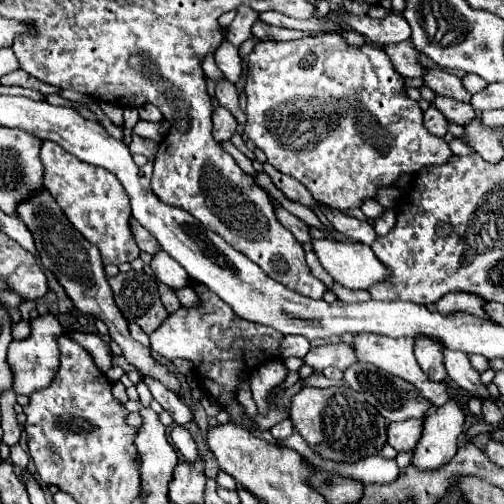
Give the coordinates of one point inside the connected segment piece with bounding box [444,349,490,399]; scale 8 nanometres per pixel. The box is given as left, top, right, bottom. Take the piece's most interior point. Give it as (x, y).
(458, 367)

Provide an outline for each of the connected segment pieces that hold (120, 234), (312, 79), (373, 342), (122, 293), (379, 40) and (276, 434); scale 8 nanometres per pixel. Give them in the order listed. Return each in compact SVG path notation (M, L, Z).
M42 141L40 159L44 165L44 187L52 193L52 197L62 207L72 225L100 249L104 265L120 265L126 261L134 261L140 249L128 225L130 201L120 181L106 169L82 163L68 151L60 149L60 145L56 143Z
M316 35L316 37L298 39L298 41L262 41L250 53L248 79L250 79L246 83L246 95L248 95L246 115L248 115L248 123L244 127L244 133L248 135L250 141L254 141L254 145L258 149L262 149L266 153L270 165L274 165L280 173L286 173L286 175L298 179L318 201L326 203L332 209L360 207L364 197L374 197L378 185L392 185L392 183L396 183L400 173L416 173L424 165L446 163L450 159L450 155L452 155L452 151L448 149L448 143L444 139L434 137L424 129L424 125L422 125L422 109L418 107L416 101L406 97L402 75L394 71L394 67L390 63L390 57L382 49L378 49L374 45L352 47L340 35Z
M356 335L356 341L354 341L354 351L356 351L356 357L358 361L364 361L364 363L372 363L392 375L398 375L410 383L414 383L414 387L434 405L434 407L440 407L444 405L446 401L450 401L448 397L448 385L444 383L430 383L428 377L422 373L422 369L418 367L416 359L414 359L414 339L410 337L400 337L400 339L392 339L392 337L376 337L376 335Z
M128 271L118 273L108 279L114 301L122 315L138 323L148 335L168 317L168 311L164 309L156 283L146 271Z
M342 15L344 21L360 35L364 35L374 45L390 45L390 43L402 43L410 39L410 27L400 15L388 15L384 19L372 19L372 17L350 17Z
M290 418L284 419L278 425L276 424L270 429L271 435L278 441L284 440L285 438L292 435L294 431L293 423Z

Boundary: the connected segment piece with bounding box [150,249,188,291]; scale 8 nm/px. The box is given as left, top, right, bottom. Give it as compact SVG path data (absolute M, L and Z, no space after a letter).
M158 249L152 255L150 267L156 273L156 277L174 291L184 289L188 285L188 275L184 273L184 269L172 257L168 257L168 253L164 253L162 249Z

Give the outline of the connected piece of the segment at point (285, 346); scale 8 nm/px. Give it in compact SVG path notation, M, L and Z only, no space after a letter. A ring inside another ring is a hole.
M284 335L280 343L280 357L304 357L310 351L310 341L306 337L288 337Z

